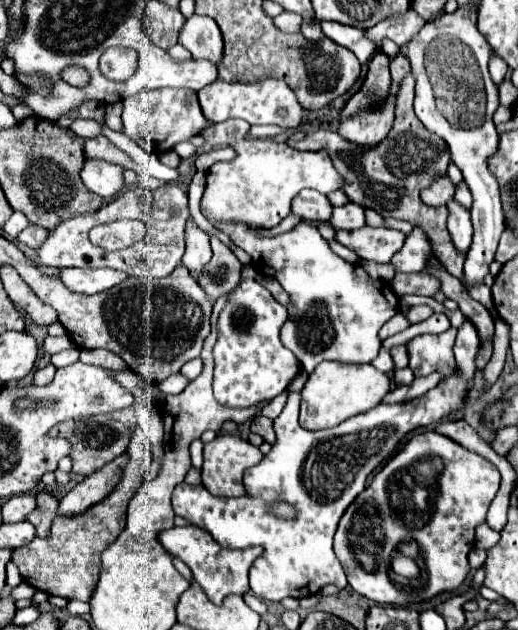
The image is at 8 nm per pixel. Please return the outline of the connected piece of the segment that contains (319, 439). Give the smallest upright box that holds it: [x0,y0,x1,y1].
[172,319,480,601]

